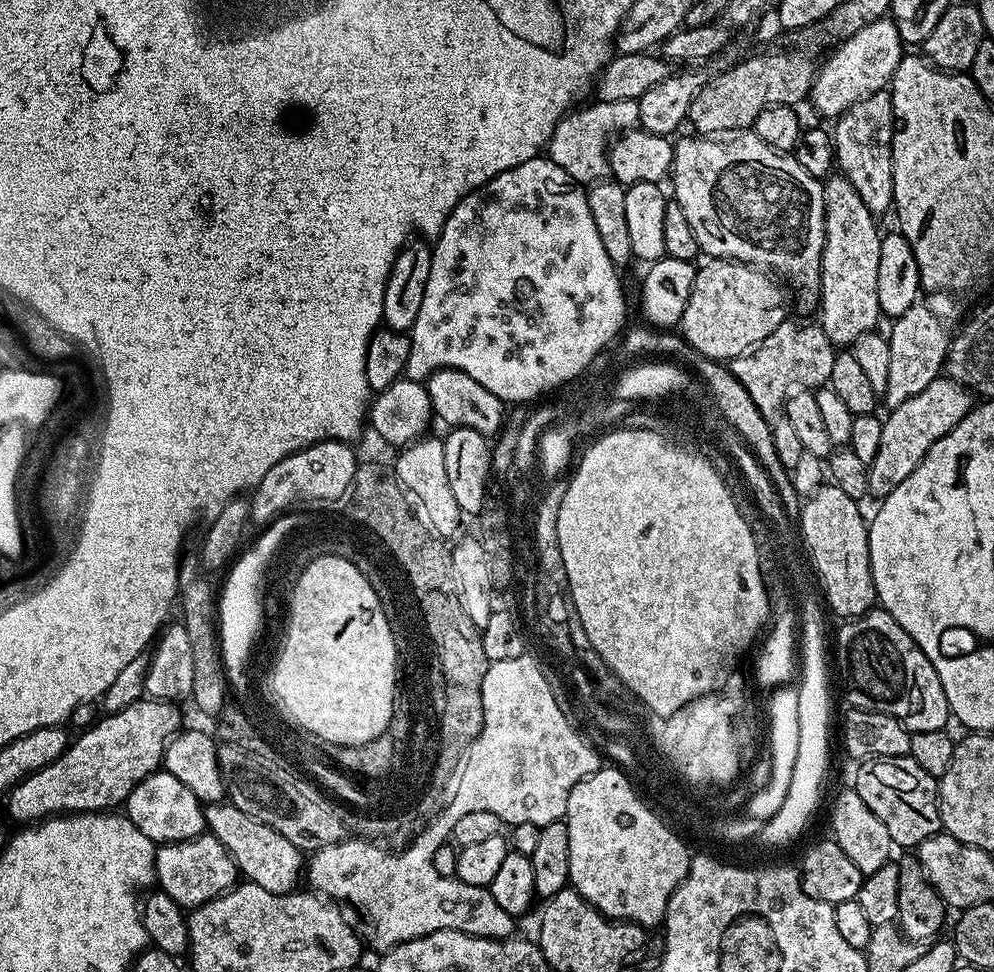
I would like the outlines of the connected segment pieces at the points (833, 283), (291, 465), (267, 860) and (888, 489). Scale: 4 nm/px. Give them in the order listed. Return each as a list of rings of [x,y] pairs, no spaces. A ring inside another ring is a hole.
[[[877,217],[870,220],[824,220],[824,249],[820,259],[820,303],[818,322],[826,330],[826,338],[837,346],[850,346],[862,334],[873,331],[882,320],[878,306],[878,254],[881,229]]]
[[[319,440],[308,448],[299,448],[282,458],[282,462],[275,464],[251,493],[251,523],[267,526],[281,514],[287,513],[293,507],[291,504],[299,500],[339,501],[352,487],[358,467],[352,447],[351,443],[342,440]]]
[[[230,802],[209,804],[204,809],[204,823],[207,831],[214,838],[226,846],[226,850],[232,856],[239,875],[245,881],[262,886],[262,890],[270,890],[279,896],[283,892],[291,892],[301,883],[302,869],[306,860],[294,842],[282,838],[278,830],[270,830],[266,822],[258,822],[258,818],[250,818],[242,810],[238,810]]]
[[[938,378],[926,386],[926,390],[914,394],[914,398],[908,398],[902,402],[902,406],[891,409],[883,417],[882,442],[878,446],[878,454],[874,454],[868,469],[868,496],[883,498],[889,496],[922,462],[922,458],[962,418],[966,418],[974,407],[973,393],[966,386],[962,386],[957,380]]]

